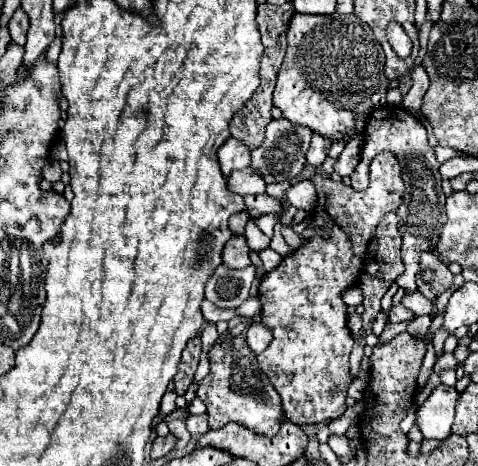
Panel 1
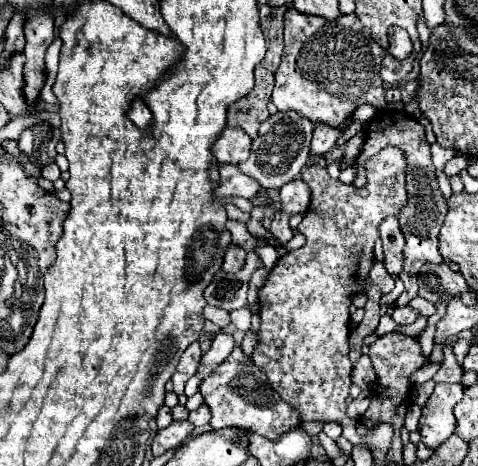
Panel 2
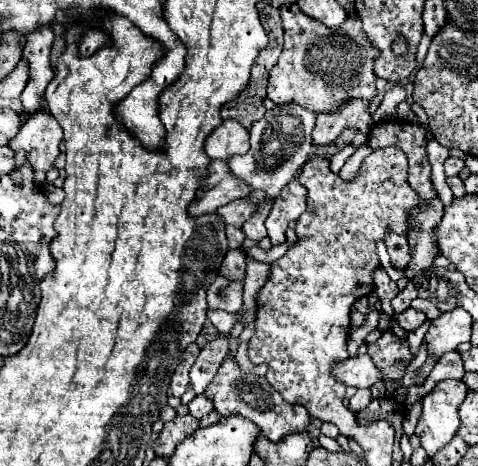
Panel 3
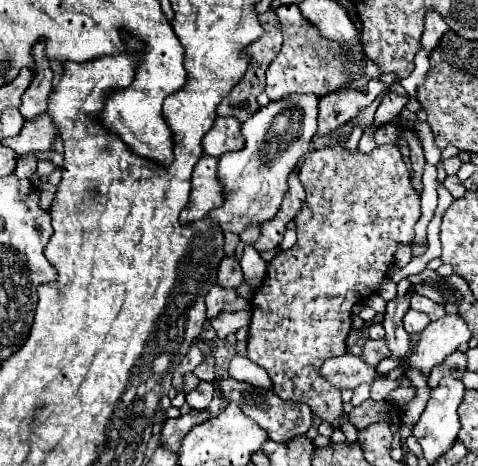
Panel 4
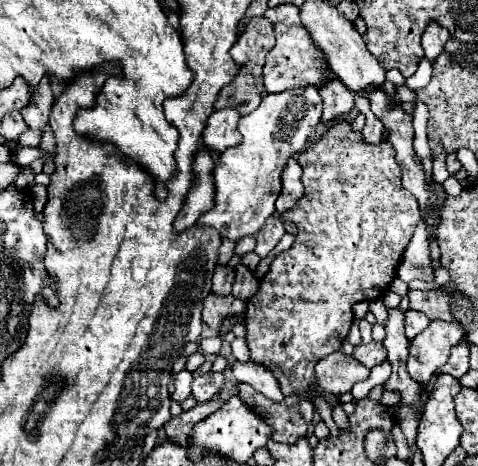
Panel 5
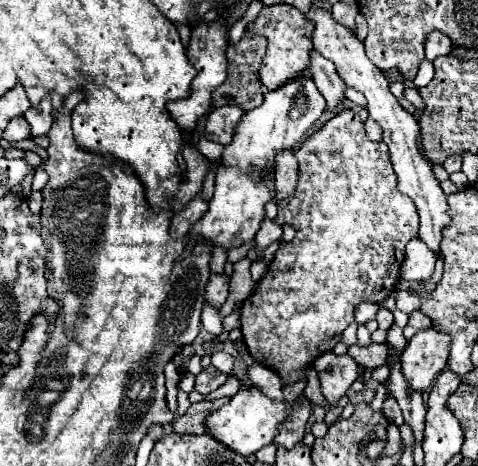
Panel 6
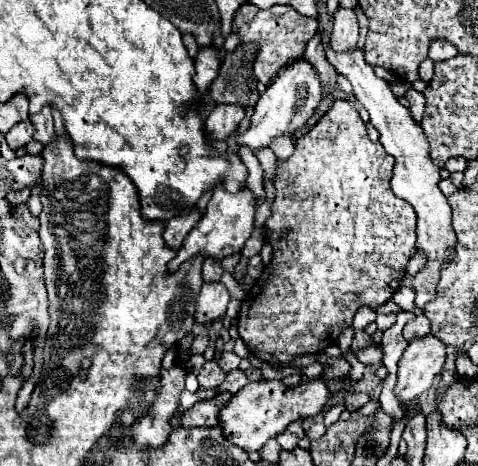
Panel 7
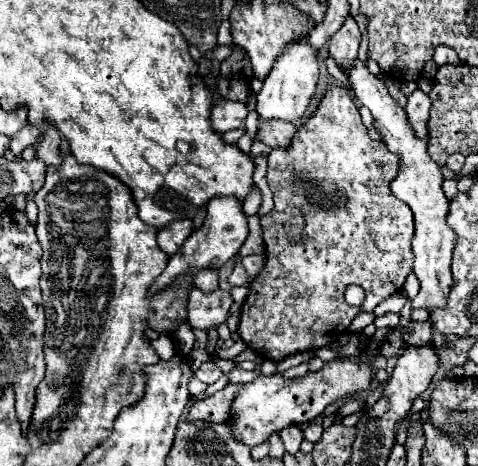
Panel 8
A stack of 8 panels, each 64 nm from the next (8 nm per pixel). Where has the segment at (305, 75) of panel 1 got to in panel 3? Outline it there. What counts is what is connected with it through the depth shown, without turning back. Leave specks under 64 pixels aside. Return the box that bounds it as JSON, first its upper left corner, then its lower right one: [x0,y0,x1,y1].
[268,4,380,114]

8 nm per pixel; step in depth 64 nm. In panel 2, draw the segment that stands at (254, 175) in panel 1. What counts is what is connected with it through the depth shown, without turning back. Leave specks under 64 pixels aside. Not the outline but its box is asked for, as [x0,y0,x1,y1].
[216,164,260,198]

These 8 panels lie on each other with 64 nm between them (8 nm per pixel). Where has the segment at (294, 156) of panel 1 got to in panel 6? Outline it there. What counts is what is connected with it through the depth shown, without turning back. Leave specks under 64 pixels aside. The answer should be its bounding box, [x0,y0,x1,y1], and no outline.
[192,78,324,250]

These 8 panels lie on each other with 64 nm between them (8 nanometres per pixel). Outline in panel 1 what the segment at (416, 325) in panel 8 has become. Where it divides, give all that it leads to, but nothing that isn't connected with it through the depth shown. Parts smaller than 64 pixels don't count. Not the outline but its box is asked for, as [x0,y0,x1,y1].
[388,304,414,322]

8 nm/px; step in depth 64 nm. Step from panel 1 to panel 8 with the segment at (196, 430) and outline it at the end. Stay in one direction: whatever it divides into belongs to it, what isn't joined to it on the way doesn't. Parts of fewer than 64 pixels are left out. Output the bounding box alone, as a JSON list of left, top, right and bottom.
[194,360,222,384]

